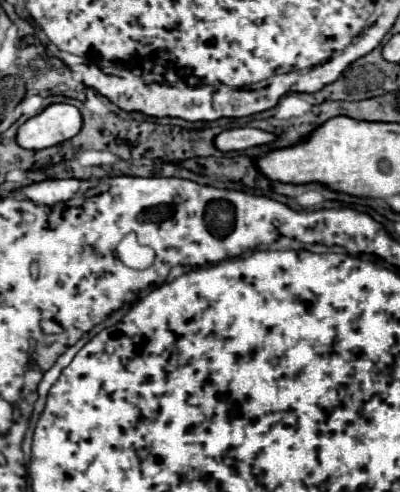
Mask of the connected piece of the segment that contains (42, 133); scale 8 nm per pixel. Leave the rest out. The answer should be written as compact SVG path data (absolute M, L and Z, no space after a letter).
M67 103L49 105L39 115L27 119L17 131L17 143L23 149L45 149L63 143L81 129L81 113Z

